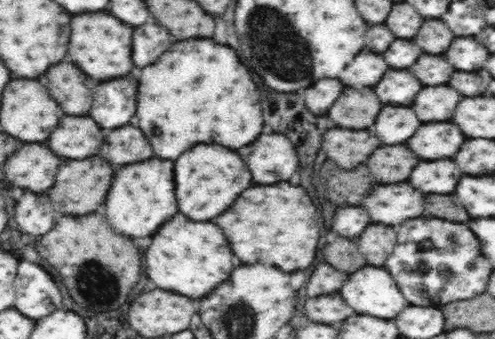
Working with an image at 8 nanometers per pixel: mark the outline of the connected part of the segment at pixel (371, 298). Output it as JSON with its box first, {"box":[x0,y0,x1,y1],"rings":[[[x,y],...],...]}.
{"box":[341,267,407,319],"rings":[[[365,267],[351,273],[341,287],[341,295],[357,313],[381,319],[395,319],[407,307],[393,277],[377,267]]]}

